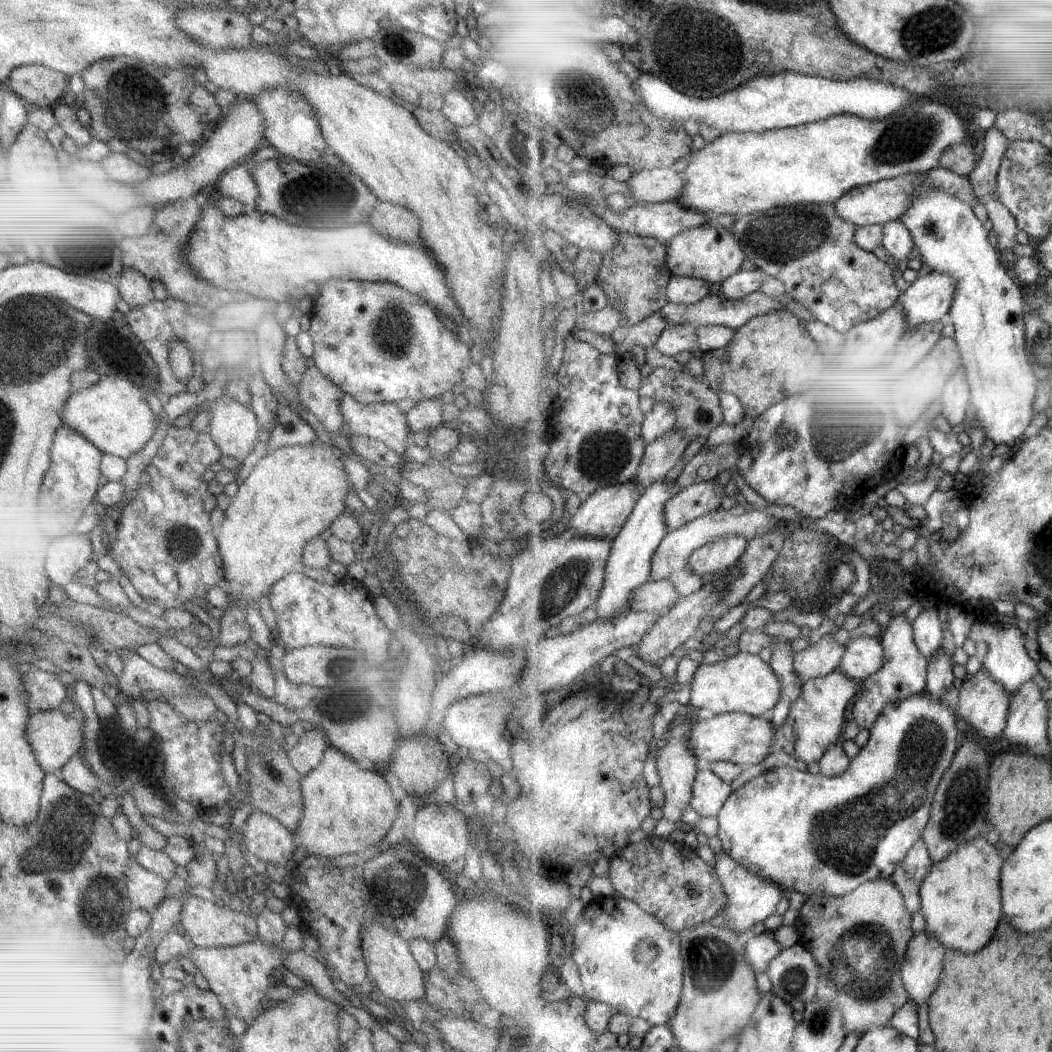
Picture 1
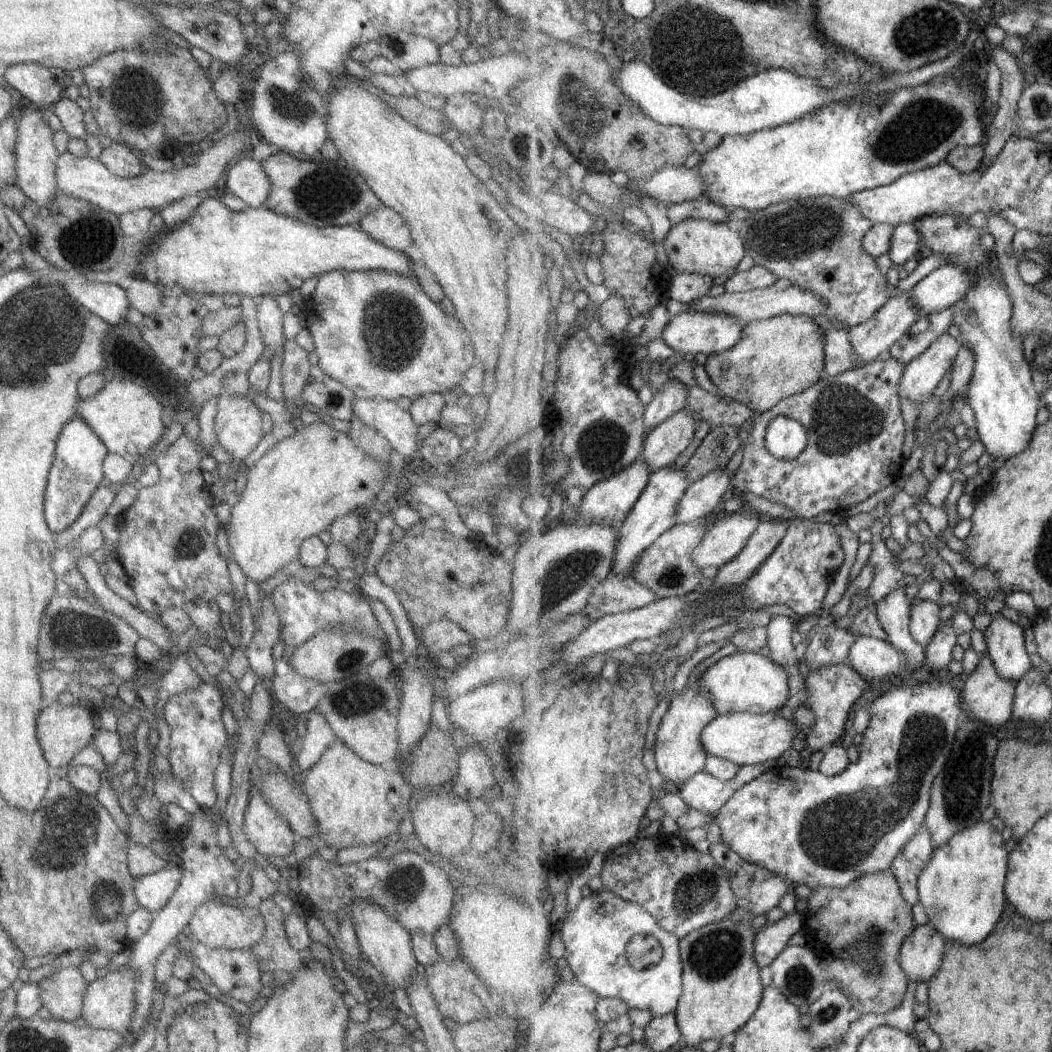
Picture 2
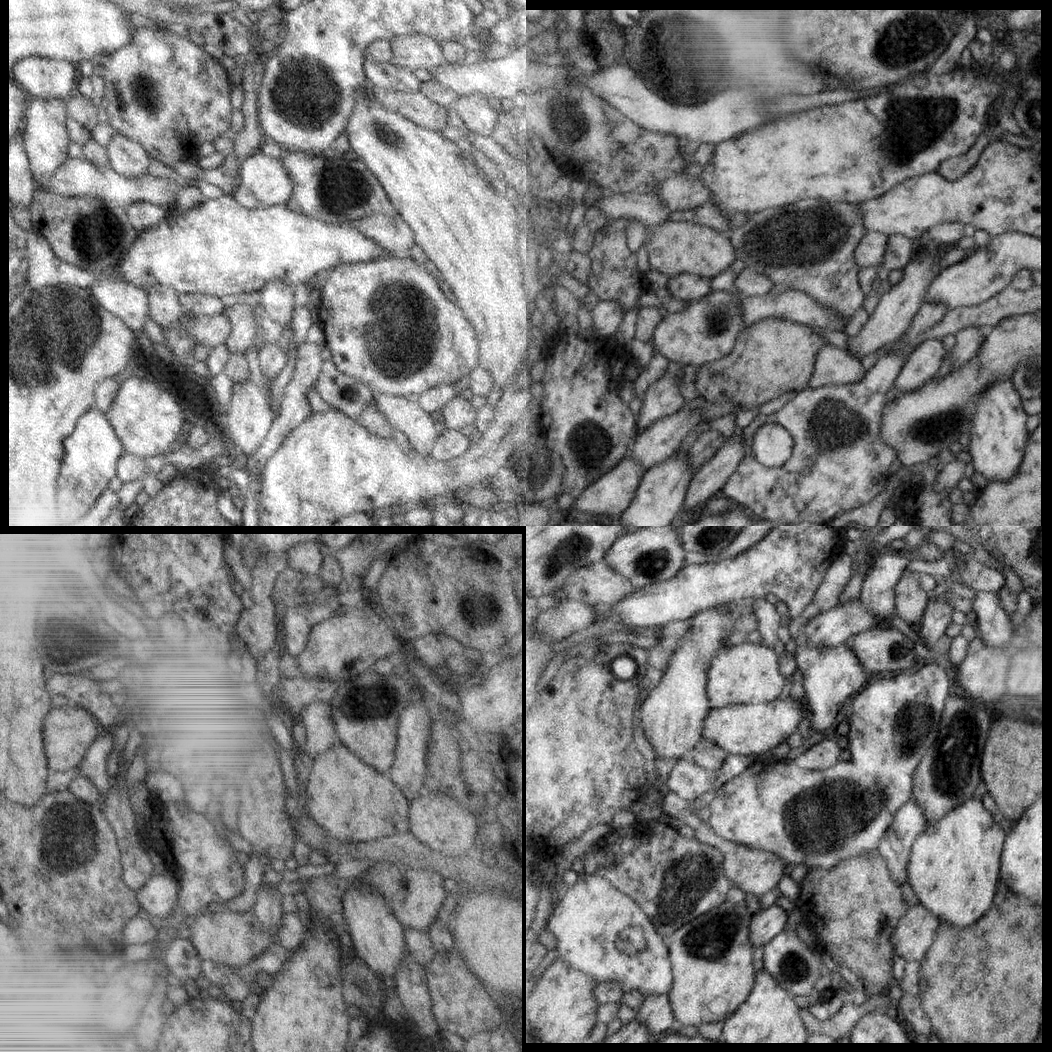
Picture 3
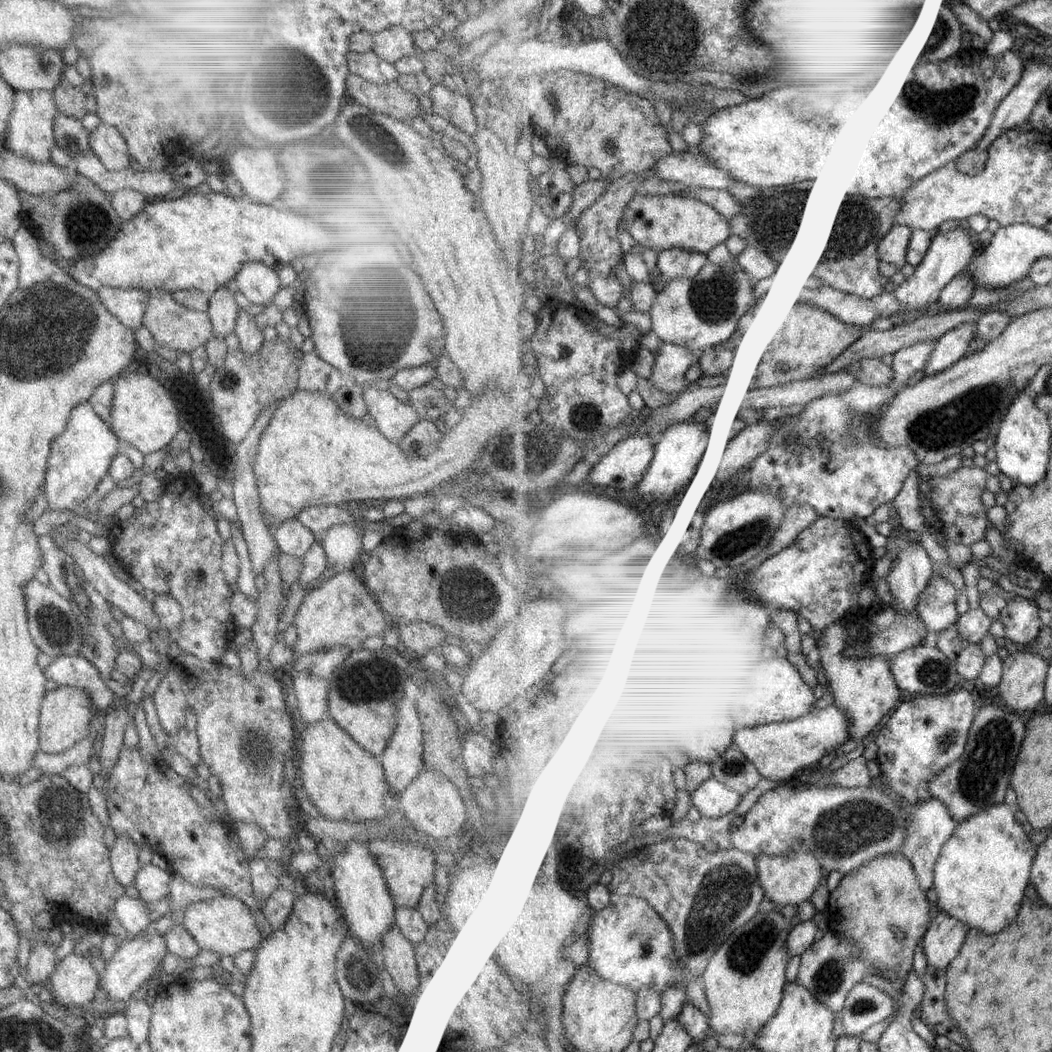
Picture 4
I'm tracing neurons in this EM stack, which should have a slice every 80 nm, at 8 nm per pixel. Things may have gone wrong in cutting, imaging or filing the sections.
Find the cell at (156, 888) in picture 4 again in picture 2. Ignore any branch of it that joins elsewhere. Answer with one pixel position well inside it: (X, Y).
(152, 891)

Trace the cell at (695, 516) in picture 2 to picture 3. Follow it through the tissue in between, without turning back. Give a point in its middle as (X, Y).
(708, 482)

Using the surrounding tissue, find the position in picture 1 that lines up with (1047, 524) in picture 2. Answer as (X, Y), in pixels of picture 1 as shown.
(1047, 524)

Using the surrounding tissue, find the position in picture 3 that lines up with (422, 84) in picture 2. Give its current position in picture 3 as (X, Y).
(431, 84)

